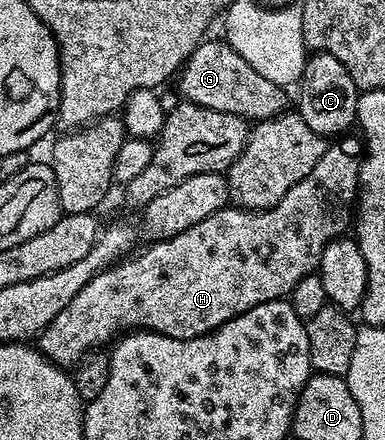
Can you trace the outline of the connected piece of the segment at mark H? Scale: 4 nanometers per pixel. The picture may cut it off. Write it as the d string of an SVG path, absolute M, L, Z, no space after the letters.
M326 146L323 157L319 157L319 162L315 164L315 169L311 169L311 173L307 173L307 177L303 177L303 181L299 181L299 185L292 187L283 197L283 201L279 201L274 207L268 207L265 211L247 211L244 207L226 205L223 209L211 213L211 217L203 217L203 221L199 221L199 225L191 225L191 229L183 229L183 233L179 233L170 239L158 239L150 242L148 244L150 247L146 251L139 252L134 259L129 257L124 261L115 262L112 266L105 268L104 271L92 276L83 286L82 291L77 293L68 302L67 307L60 310L59 315L37 335L35 339L36 346L41 354L46 355L58 367L69 369L77 364L87 352L112 344L122 333L154 331L160 335L175 337L176 339L194 339L195 337L203 337L204 335L210 335L213 331L218 331L227 321L247 313L247 309L255 309L255 305L263 305L272 299L285 299L289 292L295 289L295 285L299 285L299 281L303 281L303 277L314 274L320 268L323 249L327 249L327 245L331 245L331 241L342 238L348 232L345 231L348 227L350 230L351 224L355 219L355 204L360 172L358 156L348 155L341 147Z

